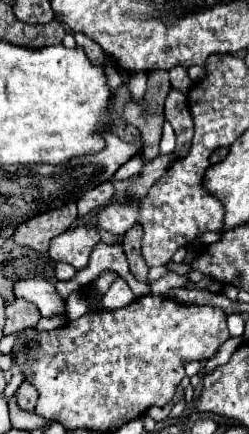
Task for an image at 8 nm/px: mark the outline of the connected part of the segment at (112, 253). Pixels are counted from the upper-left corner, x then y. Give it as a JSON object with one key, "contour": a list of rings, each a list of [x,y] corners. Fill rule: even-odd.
{"contour":[[[100,243],[94,251],[92,251],[92,259],[90,259],[90,263],[88,263],[88,267],[86,269],[82,269],[82,271],[78,271],[76,275],[74,275],[74,279],[70,279],[70,281],[58,281],[56,283],[56,291],[58,291],[58,295],[62,297],[62,299],[66,299],[72,291],[78,291],[78,287],[86,287],[88,283],[92,283],[102,271],[106,271],[106,269],[112,269],[112,271],[116,271],[128,285],[130,285],[130,289],[132,289],[132,293],[136,295],[136,297],[142,297],[142,295],[150,295],[150,285],[146,283],[146,285],[142,285],[140,281],[136,281],[136,279],[132,279],[132,273],[130,273],[130,269],[128,269],[128,261],[126,261],[126,257],[124,257],[124,251],[122,251],[122,247],[120,245],[104,245],[104,243]]]}

